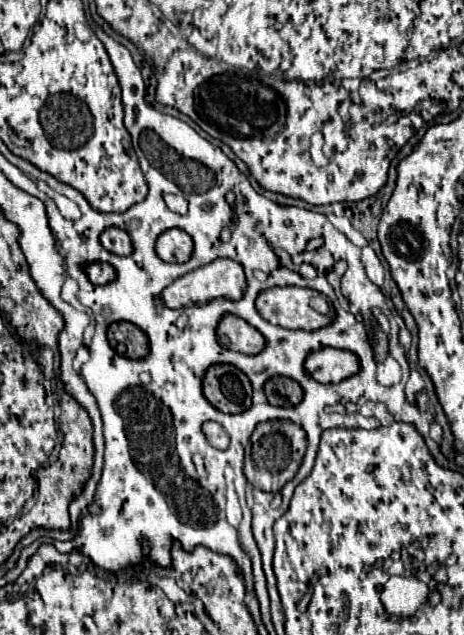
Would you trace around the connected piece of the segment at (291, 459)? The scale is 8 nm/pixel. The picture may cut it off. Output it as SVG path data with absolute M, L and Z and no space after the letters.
M269 420L259 422L251 436L251 460L245 460L245 476L263 492L279 492L299 470L307 448L305 430L291 420Z

